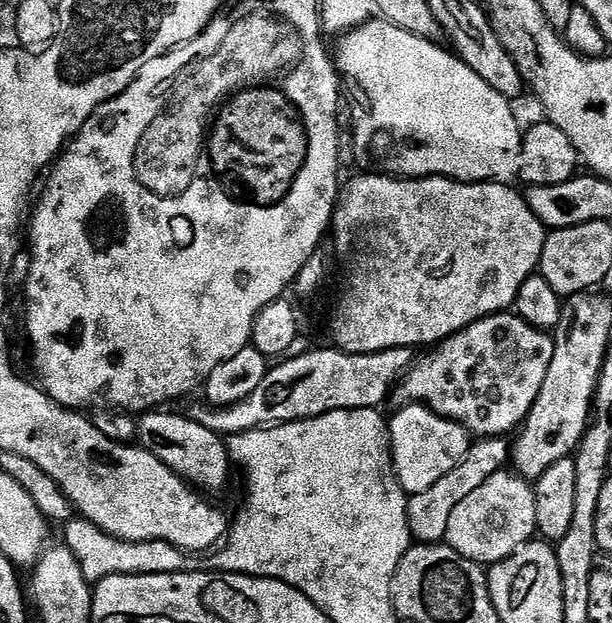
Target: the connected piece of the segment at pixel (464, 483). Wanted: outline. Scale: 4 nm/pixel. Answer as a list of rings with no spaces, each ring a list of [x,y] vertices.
[[[503,436],[495,438],[479,438],[472,441],[469,452],[465,452],[463,462],[449,472],[449,476],[441,476],[433,488],[425,488],[425,492],[417,492],[407,499],[407,527],[411,529],[411,537],[416,543],[443,542],[449,528],[449,516],[453,516],[453,508],[469,496],[469,492],[479,488],[481,484],[499,470],[508,465],[511,457],[511,446]]]

